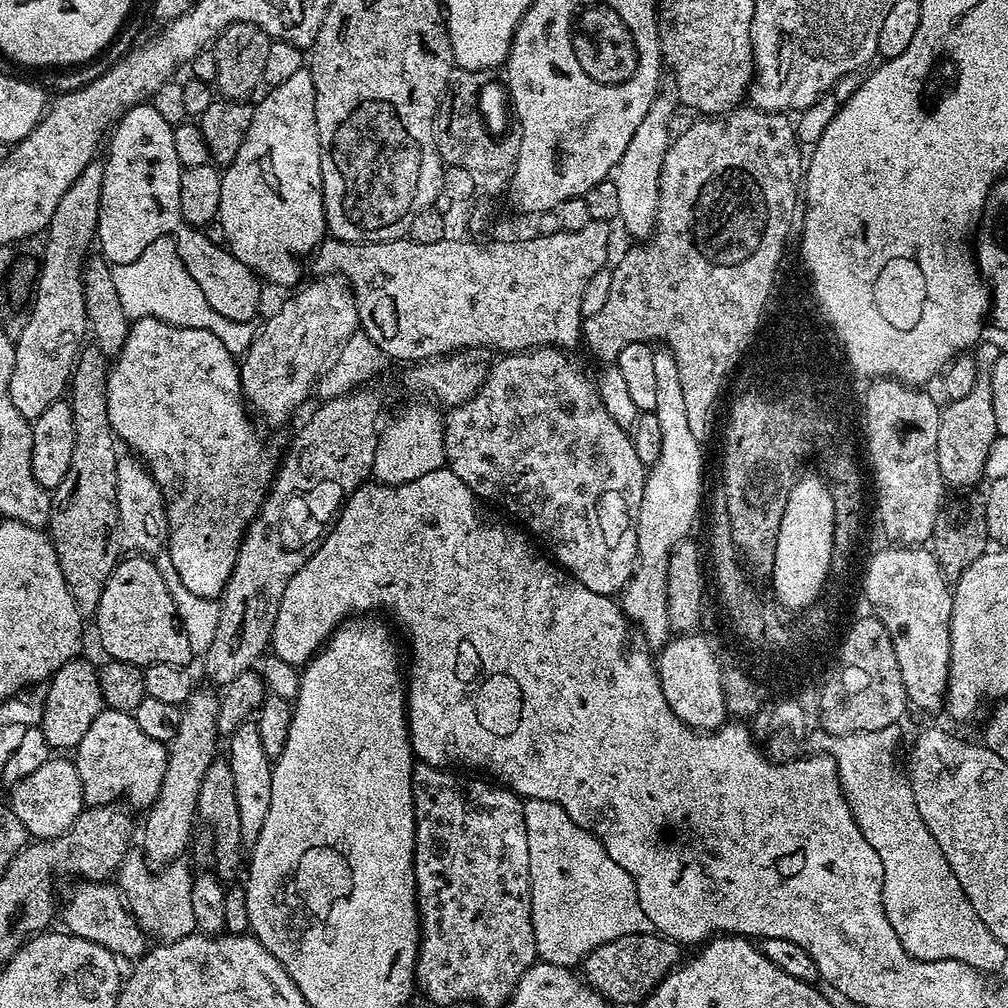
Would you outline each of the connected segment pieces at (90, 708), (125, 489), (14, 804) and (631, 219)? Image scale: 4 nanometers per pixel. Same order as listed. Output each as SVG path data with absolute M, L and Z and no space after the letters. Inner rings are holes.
M77 658L66 662L52 675L51 680L47 681L48 693L38 726L46 738L49 749L74 750L78 742L82 742L86 730L90 730L94 718L98 718L98 714L105 709L97 665L92 665L84 659Z
M124 455L116 461L116 538L125 553L152 558L168 542L168 515L164 513L164 496L160 493L160 483L149 474L147 464L135 455Z
M50 758L42 762L42 766L34 770L34 774L11 785L10 792L12 812L18 814L18 822L26 826L29 837L37 841L53 840L69 832L86 808L82 794L82 778L78 778L78 770L71 759Z
M664 90L657 95L646 118L642 120L642 126L638 126L634 138L630 140L630 146L626 148L626 154L620 159L618 171L614 176L621 202L619 223L622 222L628 227L630 235L640 236L636 238L651 237L656 226L656 211L660 197L660 171L668 153L670 145L668 127L676 116L676 108L678 109L678 97L675 91Z

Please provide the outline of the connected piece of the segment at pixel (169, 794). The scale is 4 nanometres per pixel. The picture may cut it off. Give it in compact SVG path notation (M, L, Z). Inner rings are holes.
M197 687L190 694L186 710L180 713L178 734L168 748L168 765L162 780L162 790L152 807L147 809L144 820L145 859L154 866L166 866L177 859L176 856L188 844L192 836L192 823L197 823L196 807L198 794L202 790L202 778L217 759L216 739L220 696Z

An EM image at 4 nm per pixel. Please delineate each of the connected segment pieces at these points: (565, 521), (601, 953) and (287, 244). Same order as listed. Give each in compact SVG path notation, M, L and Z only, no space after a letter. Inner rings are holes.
M534 348L527 352L501 355L497 359L500 361L496 365L494 363L491 365L484 385L465 404L459 404L457 408L451 409L450 415L445 419L444 454L447 467L451 468L454 474L458 474L462 482L466 482L468 489L477 498L481 501L489 500L490 503L505 508L514 519L521 520L521 522L516 522L523 525L541 545L545 544L543 547L550 553L551 559L559 564L568 575L582 582L582 586L594 590L594 594L615 597L631 578L636 563L636 551L638 550L636 519L642 506L644 476L640 474L636 476L638 461L635 450L632 446L624 448L625 429L620 428L618 422L614 422L614 418L606 410L600 397L599 387L593 381L591 384L584 377L584 372L578 365L568 364L568 356L567 351L554 348Z
M655 931L627 934L622 938L614 938L613 941L608 941L588 953L582 960L582 976L605 1001L639 1005L655 992L665 976L676 971L682 960L680 952L681 945Z
M305 70L293 74L291 78L282 82L277 88L268 88L265 96L261 98L260 105L257 103L252 109L252 121L250 130L246 130L242 146L234 158L234 162L227 165L222 172L222 202L220 203L219 220L222 222L222 230L226 230L226 247L232 252L234 258L244 263L250 271L254 272L261 281L269 280L272 284L281 284L288 288L291 284L299 285L300 264L299 260L311 257L320 247L321 240L326 236L324 223L324 183L322 182L322 162L320 161L320 143L318 142L318 130L314 118L314 82L311 71Z

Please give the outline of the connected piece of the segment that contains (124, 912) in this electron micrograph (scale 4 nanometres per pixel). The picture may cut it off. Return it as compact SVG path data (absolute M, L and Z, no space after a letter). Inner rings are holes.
M81 879L76 889L68 896L68 901L62 904L62 920L64 916L63 927L71 932L73 936L78 938L86 938L90 942L94 942L98 946L102 946L106 950L110 950L113 956L123 958L125 956L129 962L135 961L144 955L146 951L146 933L136 919L132 917L132 911L129 910L125 901L123 892L112 882L97 882L95 880Z

